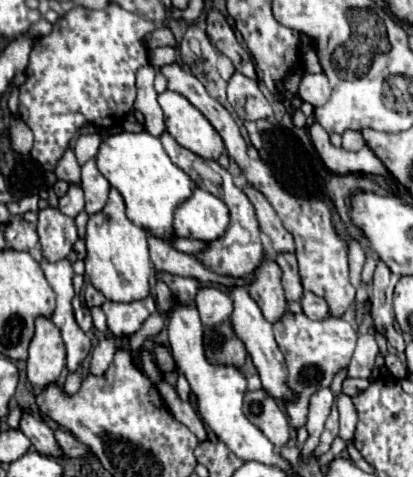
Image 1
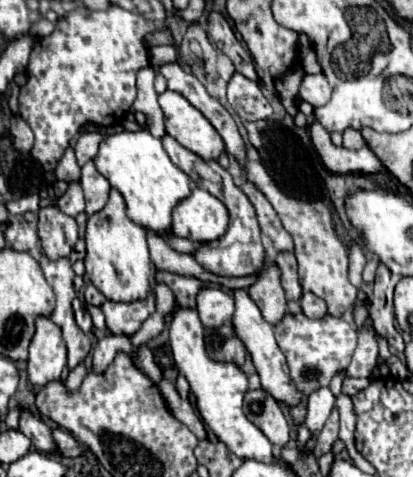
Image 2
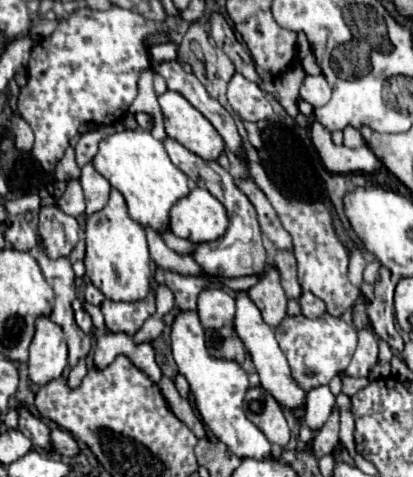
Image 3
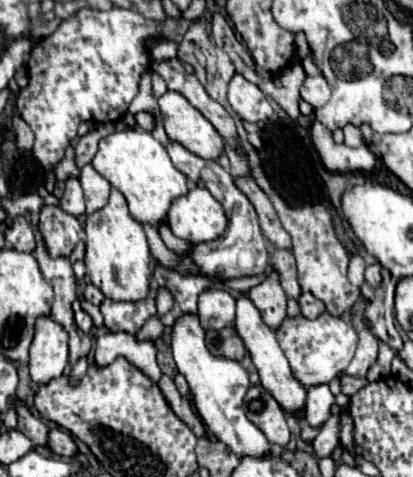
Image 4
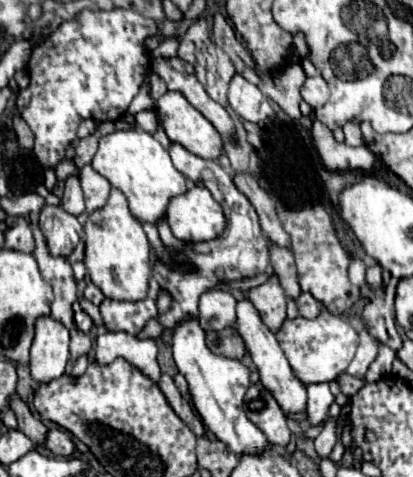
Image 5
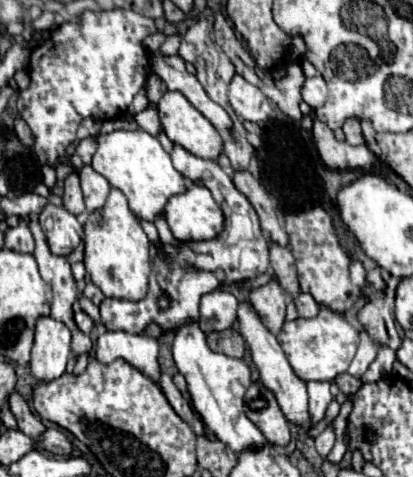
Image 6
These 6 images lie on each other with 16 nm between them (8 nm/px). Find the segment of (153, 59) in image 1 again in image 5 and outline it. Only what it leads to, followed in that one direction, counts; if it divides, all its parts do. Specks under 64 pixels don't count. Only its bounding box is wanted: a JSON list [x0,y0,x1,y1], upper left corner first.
[151,38,179,58]

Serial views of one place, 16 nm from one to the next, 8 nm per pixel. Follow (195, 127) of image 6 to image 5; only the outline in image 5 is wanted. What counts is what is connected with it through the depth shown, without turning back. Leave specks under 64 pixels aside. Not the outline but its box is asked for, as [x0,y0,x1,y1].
[158,92,224,160]

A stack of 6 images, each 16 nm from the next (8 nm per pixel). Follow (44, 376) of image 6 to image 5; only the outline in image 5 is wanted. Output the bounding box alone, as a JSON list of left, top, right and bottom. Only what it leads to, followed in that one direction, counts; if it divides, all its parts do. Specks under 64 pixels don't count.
[30,316,70,384]

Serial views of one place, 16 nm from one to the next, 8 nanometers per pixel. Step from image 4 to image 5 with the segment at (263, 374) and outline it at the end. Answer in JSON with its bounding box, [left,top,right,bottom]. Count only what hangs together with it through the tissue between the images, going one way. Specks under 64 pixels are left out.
[236,298,306,420]

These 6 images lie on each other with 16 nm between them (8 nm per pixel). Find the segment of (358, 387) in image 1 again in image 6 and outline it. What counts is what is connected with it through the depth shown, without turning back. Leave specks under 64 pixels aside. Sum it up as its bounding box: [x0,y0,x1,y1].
[334,374,364,396]

